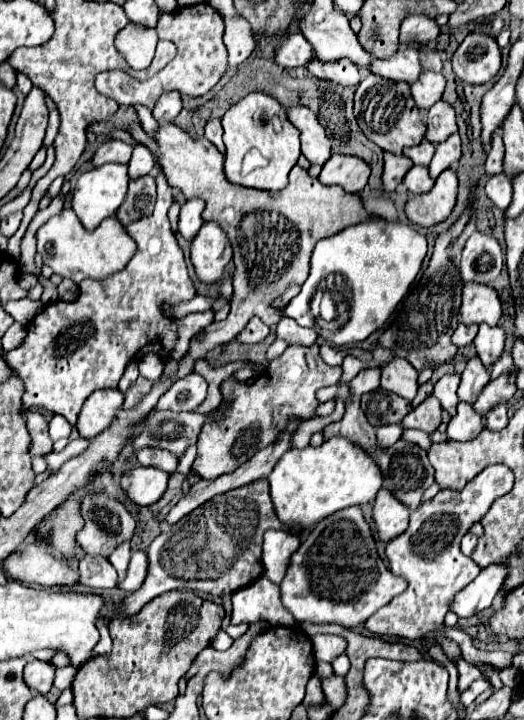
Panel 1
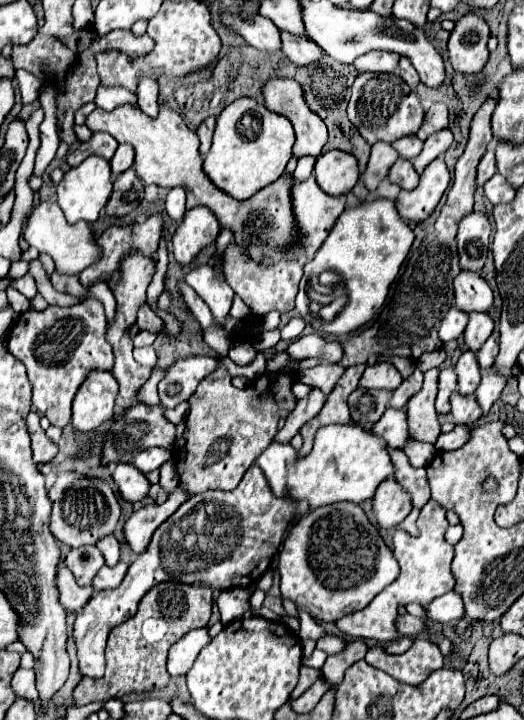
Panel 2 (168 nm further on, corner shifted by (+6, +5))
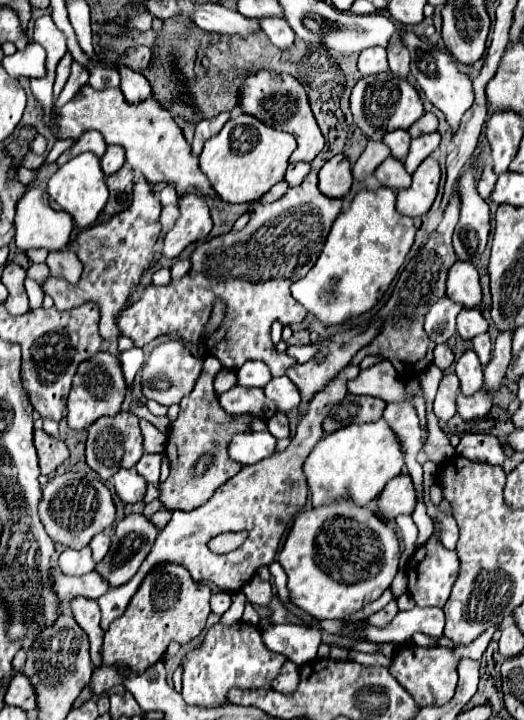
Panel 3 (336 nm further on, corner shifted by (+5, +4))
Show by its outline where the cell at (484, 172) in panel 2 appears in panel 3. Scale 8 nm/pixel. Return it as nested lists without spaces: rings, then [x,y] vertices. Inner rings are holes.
[[[485,165],[483,167],[483,173],[481,173],[481,179],[479,179],[479,195],[483,199],[487,199],[491,195],[495,181],[497,181],[497,175],[493,173],[493,167],[491,165]]]

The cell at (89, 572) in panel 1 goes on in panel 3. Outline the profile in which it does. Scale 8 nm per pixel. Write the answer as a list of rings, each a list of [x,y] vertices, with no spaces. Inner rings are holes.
[[[83,547],[83,549],[65,549],[59,555],[59,569],[67,575],[85,575],[91,573],[95,567],[95,561],[91,557],[91,549]]]

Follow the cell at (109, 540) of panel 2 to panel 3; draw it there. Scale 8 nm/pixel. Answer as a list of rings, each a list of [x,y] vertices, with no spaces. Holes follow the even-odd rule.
[[[99,533],[99,535],[95,535],[93,539],[91,539],[91,543],[89,543],[89,547],[91,547],[91,551],[93,551],[93,559],[99,563],[105,555],[107,555],[107,551],[109,551],[109,535],[105,535],[105,533]]]

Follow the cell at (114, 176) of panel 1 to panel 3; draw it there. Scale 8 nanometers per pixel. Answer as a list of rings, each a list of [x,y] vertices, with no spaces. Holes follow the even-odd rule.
[[[81,153],[81,155],[73,157],[69,163],[65,163],[63,167],[59,167],[57,173],[47,183],[47,195],[63,211],[67,211],[73,217],[77,227],[81,227],[81,229],[91,227],[97,221],[101,209],[105,207],[107,195],[109,195],[107,185],[105,185],[105,175],[101,173],[101,165],[99,165],[97,155]]]

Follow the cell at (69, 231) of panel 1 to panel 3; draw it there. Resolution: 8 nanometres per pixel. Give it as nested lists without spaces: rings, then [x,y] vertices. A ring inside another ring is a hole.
[[[31,187],[27,189],[21,199],[17,201],[17,215],[15,215],[15,245],[21,251],[27,249],[47,249],[47,251],[59,251],[65,249],[71,237],[73,219],[65,211],[55,211],[49,205],[49,197],[43,189]]]

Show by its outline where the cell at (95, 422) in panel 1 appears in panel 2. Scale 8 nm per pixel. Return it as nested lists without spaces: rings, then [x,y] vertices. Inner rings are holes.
[[[92,372],[80,386],[72,404],[72,426],[78,432],[92,432],[108,422],[114,414],[114,398],[118,392],[112,372]]]

